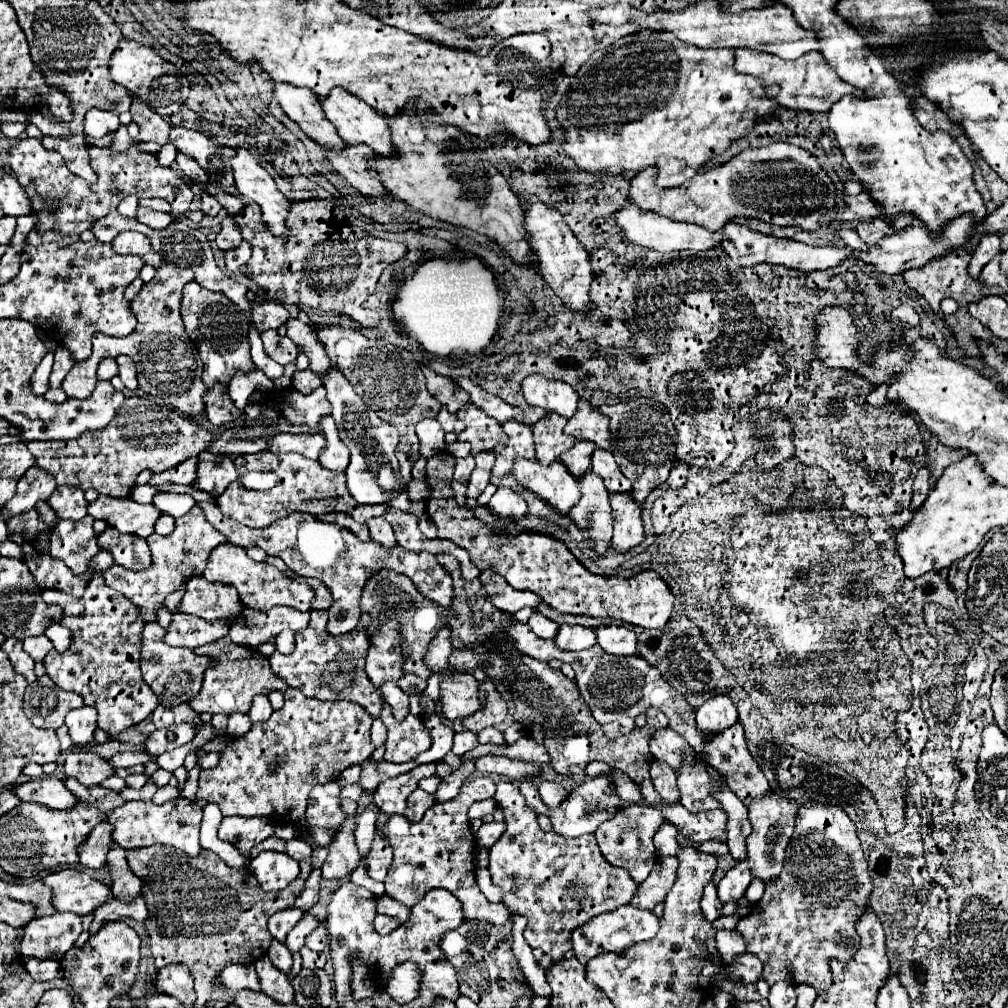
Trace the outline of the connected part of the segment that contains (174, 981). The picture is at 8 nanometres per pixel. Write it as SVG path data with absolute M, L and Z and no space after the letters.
M169 965L159 969L157 981L159 981L159 991L167 995L173 995L177 999L195 999L193 975L185 965Z

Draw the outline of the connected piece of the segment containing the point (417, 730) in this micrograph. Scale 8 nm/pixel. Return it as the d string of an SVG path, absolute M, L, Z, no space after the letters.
M383 703L379 719L387 727L385 761L405 763L405 761L419 757L423 751L431 747L431 735L419 715L409 713L403 721L397 721L391 713L391 707Z

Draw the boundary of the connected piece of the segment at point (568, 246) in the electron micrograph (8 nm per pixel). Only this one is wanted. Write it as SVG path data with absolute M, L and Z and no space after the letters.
M529 195L525 201L525 231L527 241L531 245L531 251L537 255L537 269L547 281L547 285L553 287L553 291L563 299L563 303L577 311L589 309L589 285L593 281L593 271L589 265L589 253L585 247L575 239L567 223L563 221L563 215L549 207L547 203L541 203L535 195Z

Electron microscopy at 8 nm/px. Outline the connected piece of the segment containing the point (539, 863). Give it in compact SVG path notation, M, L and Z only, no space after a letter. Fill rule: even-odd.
M499 781L495 799L505 813L505 833L489 847L493 885L503 891L503 905L509 913L519 913L527 919L527 943L551 955L553 961L561 961L565 951L571 949L571 933L587 919L629 903L637 891L637 883L627 871L611 867L603 859L595 835L587 833L569 839L545 833L515 783Z

